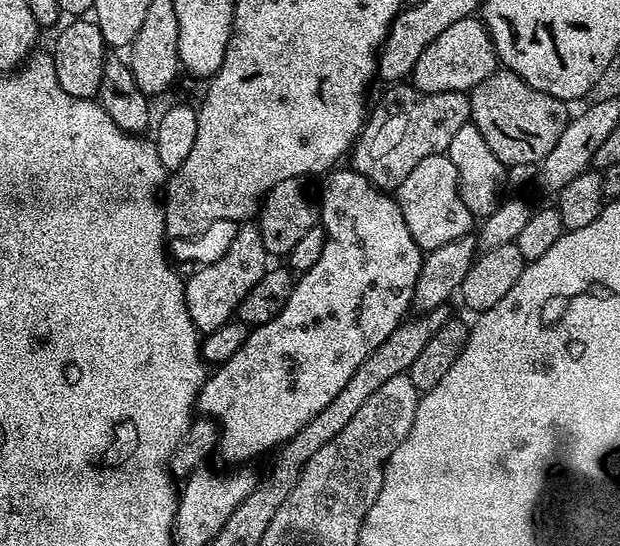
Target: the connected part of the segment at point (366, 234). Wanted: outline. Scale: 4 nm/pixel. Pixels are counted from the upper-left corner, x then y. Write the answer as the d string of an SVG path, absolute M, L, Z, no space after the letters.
M336 167L322 178L324 181L321 224L327 233L327 238L325 247L321 247L321 256L317 259L317 263L313 263L313 267L309 267L309 271L302 273L296 280L289 299L285 303L285 307L281 307L279 314L273 319L269 319L269 323L254 326L248 332L245 343L241 343L239 350L228 361L224 361L222 365L218 366L212 372L215 374L212 377L210 374L204 380L203 386L199 388L198 412L202 416L210 417L218 425L218 456L223 456L227 461L235 461L231 463L251 463L254 457L259 457L262 453L269 452L270 449L278 450L289 439L293 439L293 435L297 435L297 431L301 431L301 427L305 427L305 423L309 423L317 415L321 415L321 411L325 411L325 407L329 407L329 403L333 403L333 399L337 399L337 395L345 387L345 383L349 383L353 371L357 371L357 367L361 367L361 363L365 363L365 359L369 359L369 355L373 355L373 351L377 351L377 347L381 347L381 343L385 343L385 339L389 339L389 335L393 335L395 328L403 324L405 318L412 312L417 279L421 275L425 256L424 250L420 249L413 239L413 235L409 235L409 227L405 224L405 215L401 215L398 200L390 192L378 189L373 183L369 183L369 179L365 179L365 175L361 175L353 167L343 168Z

